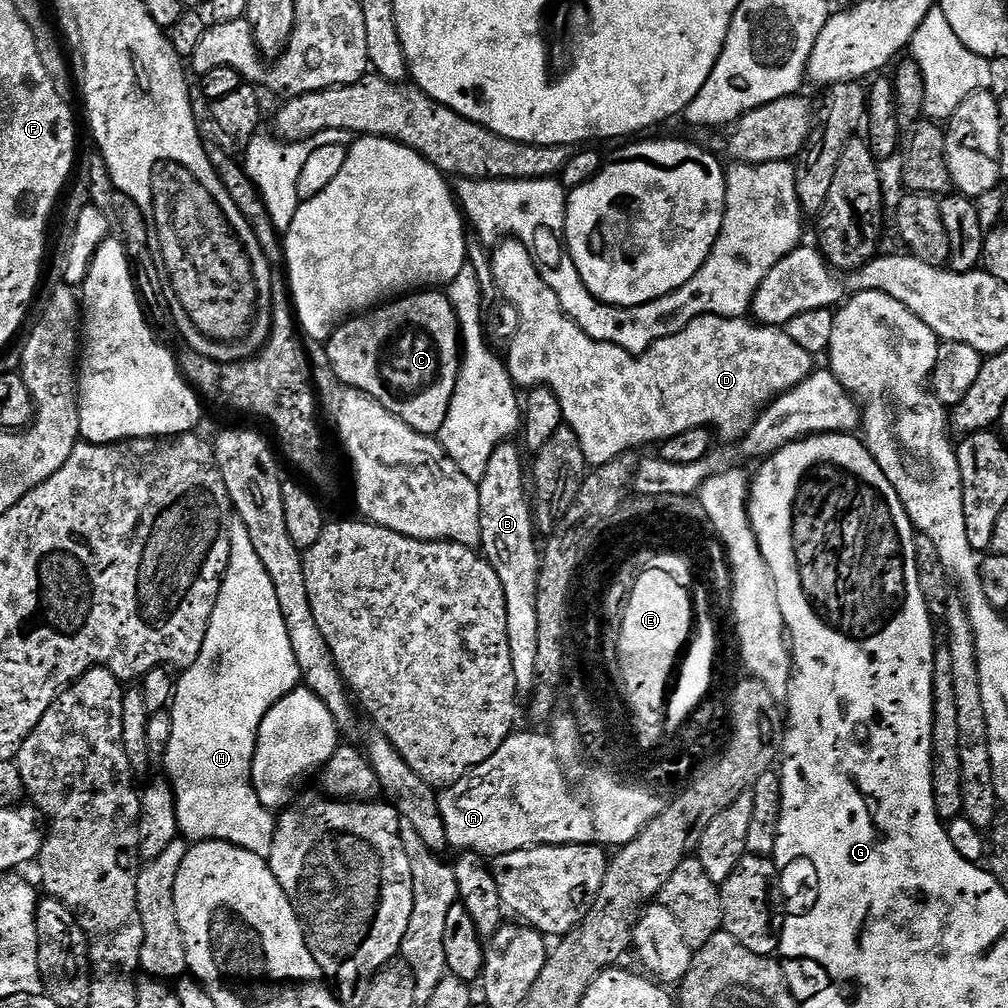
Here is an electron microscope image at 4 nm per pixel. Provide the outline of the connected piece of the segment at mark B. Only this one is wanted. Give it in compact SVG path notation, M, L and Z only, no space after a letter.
M505 442L497 446L494 450L494 454L491 455L490 458L490 466L487 467L486 474L482 479L478 481L478 487L480 490L480 544L482 545L482 552L486 559L492 563L493 570L498 574L498 578L500 579L500 585L502 586L502 590L506 594L506 622L508 623L508 637L510 638L510 658L514 662L514 678L516 679L516 690L517 693L524 694L532 694L538 683L538 606L536 605L536 592L538 591L538 582L539 582L539 572L541 565L541 557L542 552L538 547L536 549L536 536L538 537L538 528L534 523L534 508L528 505L528 496L530 500L530 492L524 489L524 468L526 472L526 460L524 464L524 460L520 457L521 449L517 447L515 448L512 445L512 442Z

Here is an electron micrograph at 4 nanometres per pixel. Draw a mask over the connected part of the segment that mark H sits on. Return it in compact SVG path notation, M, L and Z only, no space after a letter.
M236 522L232 525L232 557L228 563L228 573L224 575L224 585L220 588L220 597L214 606L214 614L210 618L210 626L206 630L206 642L202 646L202 654L196 665L181 676L184 677L176 680L176 695L170 705L172 733L168 751L163 754L162 761L164 761L165 770L168 771L167 779L171 783L173 792L176 793L176 813L183 839L189 842L226 840L231 844L237 844L239 848L246 848L254 854L267 858L272 853L277 817L260 801L256 787L252 784L252 759L256 753L256 739L260 736L260 727L266 714L282 697L298 687L302 677L298 662L294 658L294 650L290 644L290 634L286 628L284 615L278 604L278 594L274 592L274 582L270 582L270 574L266 574L266 566L262 566L262 558L258 558L258 554L254 550L254 542L250 542L250 534L242 523Z

